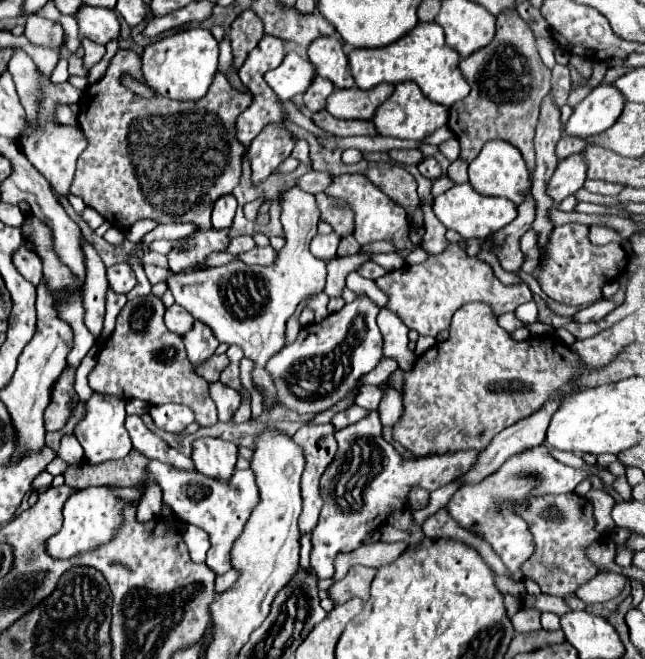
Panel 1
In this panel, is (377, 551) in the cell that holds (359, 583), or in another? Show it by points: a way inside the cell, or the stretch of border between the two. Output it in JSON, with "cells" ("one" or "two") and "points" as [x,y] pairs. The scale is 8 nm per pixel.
{"cells":"two","points":[[335,581],[344,578],[344,576],[346,576],[346,574],[349,572],[349,569],[352,566],[362,565],[377,569]]}

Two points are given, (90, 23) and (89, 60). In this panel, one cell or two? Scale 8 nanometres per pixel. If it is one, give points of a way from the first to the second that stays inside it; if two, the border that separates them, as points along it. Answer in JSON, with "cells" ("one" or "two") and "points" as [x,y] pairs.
{"cells":"two","points":[[82,39],[88,39],[92,42],[105,45]]}

